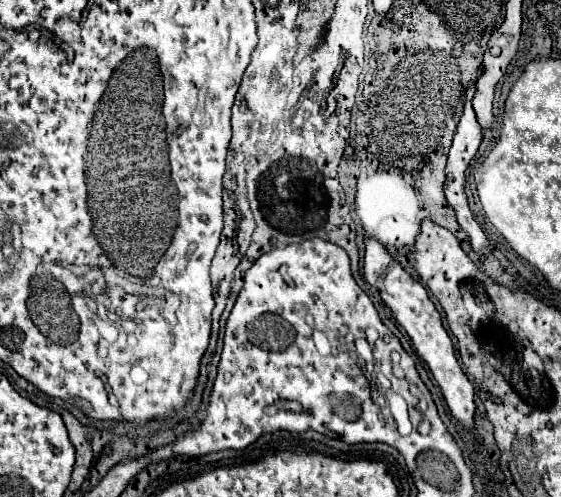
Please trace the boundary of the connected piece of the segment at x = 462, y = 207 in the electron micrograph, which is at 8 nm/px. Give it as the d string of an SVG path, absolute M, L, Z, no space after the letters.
M471 84L471 86L467 88L465 110L463 110L463 114L461 114L461 120L459 120L459 126L457 126L457 130L455 130L453 144L451 144L451 150L449 150L449 160L447 160L447 182L445 182L445 198L447 198L449 206L453 206L461 230L469 236L469 244L471 244L471 248L483 258L483 256L487 256L487 254L491 252L491 250L489 250L489 242L487 242L487 236L483 234L481 226L479 226L477 220L473 218L473 212L471 212L471 208L469 208L469 204L467 204L467 196L465 196L465 170L467 170L471 158L475 156L475 152L477 152L477 148L479 148L479 144L481 144L481 138L483 138L483 134L481 134L481 126L477 124L477 120L475 120L475 112L473 112L473 108L471 108L471 100L473 100L473 96L475 96L475 86Z

